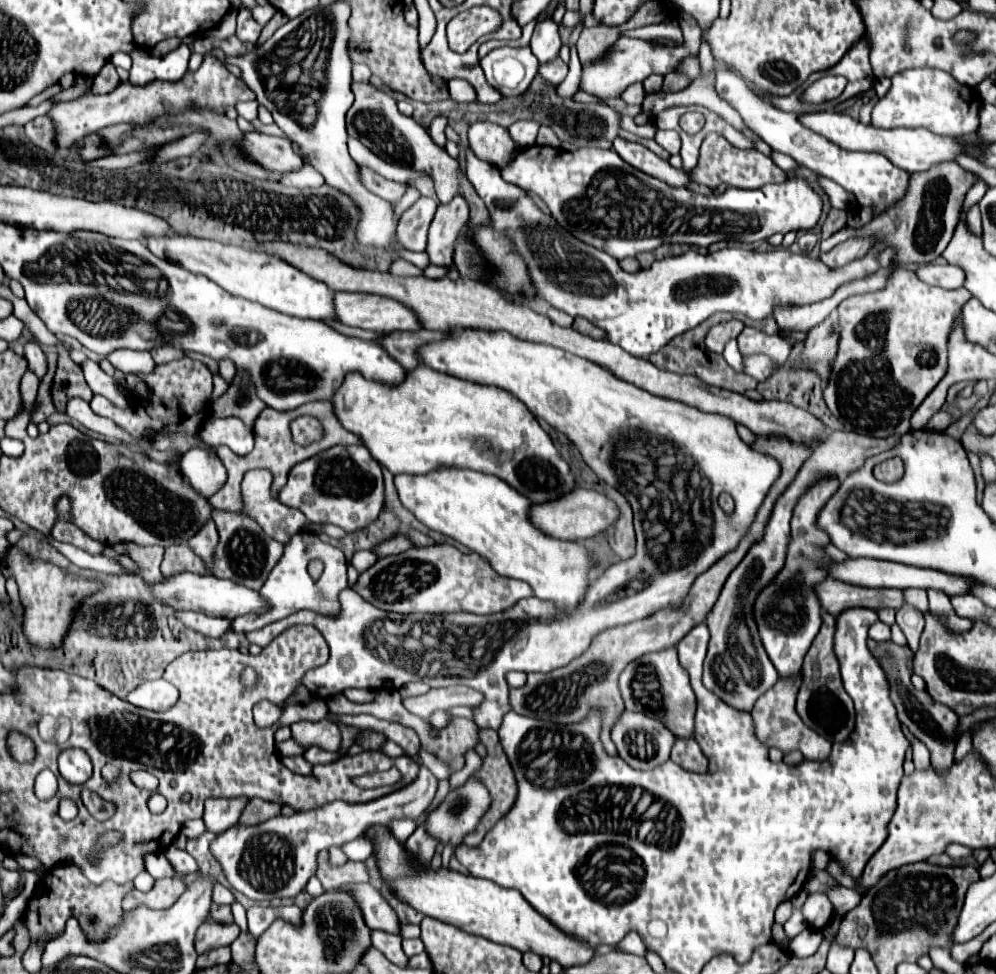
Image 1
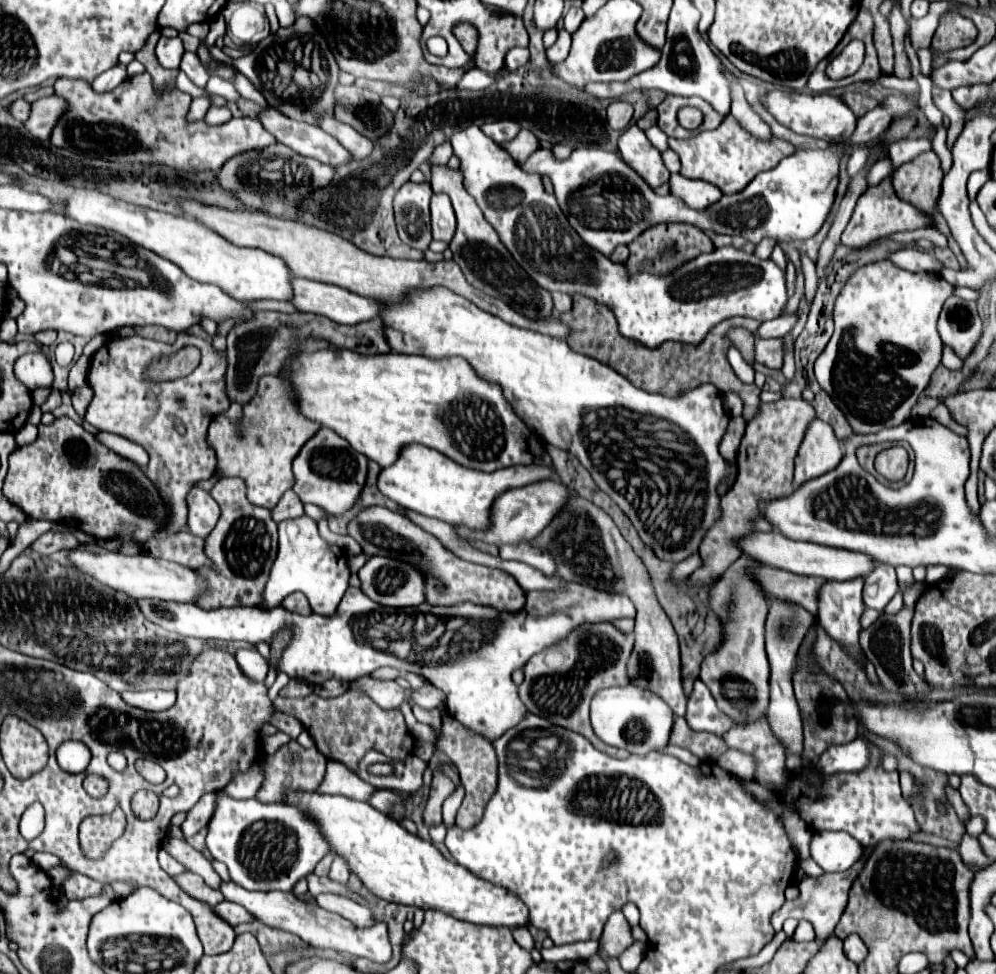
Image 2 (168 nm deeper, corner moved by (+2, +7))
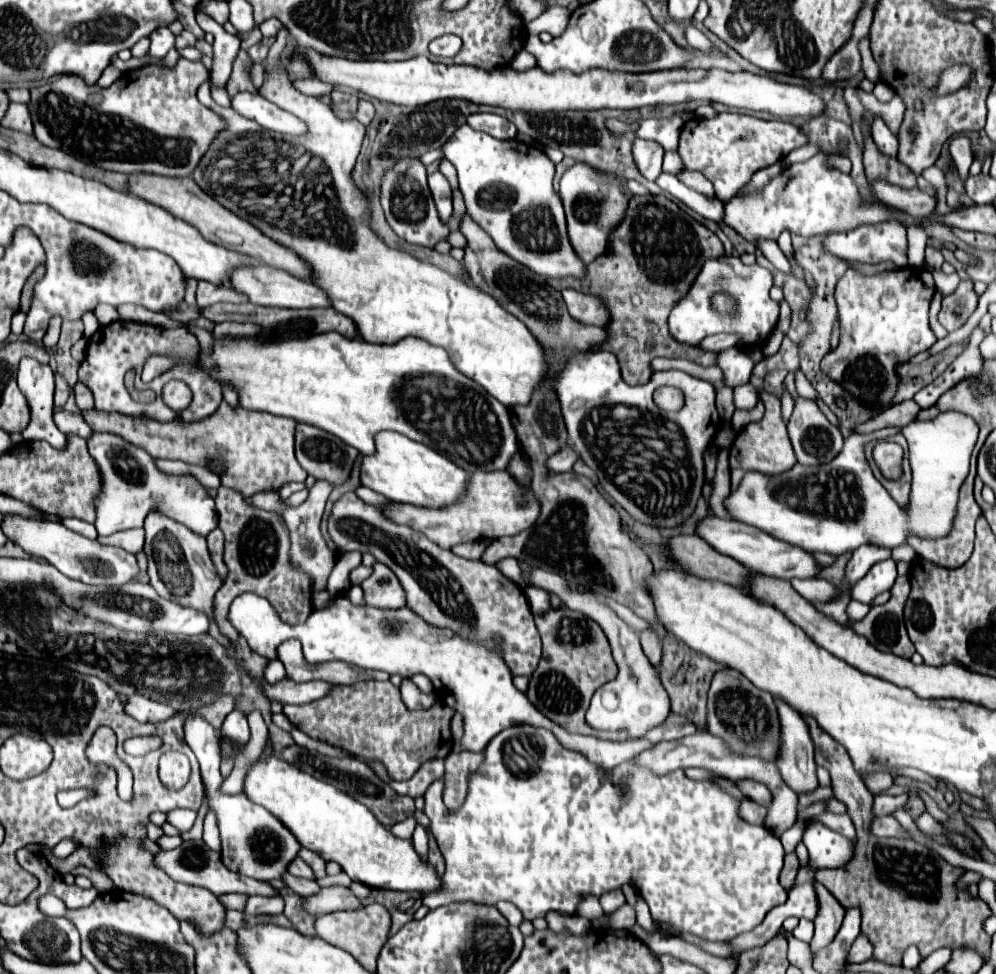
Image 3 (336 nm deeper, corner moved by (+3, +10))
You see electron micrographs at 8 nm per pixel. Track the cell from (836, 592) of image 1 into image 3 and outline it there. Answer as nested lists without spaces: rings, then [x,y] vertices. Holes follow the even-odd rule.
[[[696,534],[674,536],[668,546],[674,560],[686,566],[698,578],[720,580],[732,586],[750,586],[752,570],[748,570],[734,558],[716,552],[712,546],[706,544],[706,540]]]

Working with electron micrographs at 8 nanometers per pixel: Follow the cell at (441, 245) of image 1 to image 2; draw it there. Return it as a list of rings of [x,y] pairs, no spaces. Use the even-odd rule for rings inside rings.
[[[435,193],[431,197],[431,225],[433,225],[433,239],[451,241],[455,233],[455,215],[451,201],[445,193]]]

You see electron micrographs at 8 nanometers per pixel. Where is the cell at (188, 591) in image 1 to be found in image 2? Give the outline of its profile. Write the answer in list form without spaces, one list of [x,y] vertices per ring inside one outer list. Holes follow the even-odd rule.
[[[73,549],[69,551],[67,557],[71,561],[71,567],[75,567],[85,577],[91,577],[101,585],[113,591],[121,591],[135,599],[151,597],[151,599],[165,599],[165,601],[195,603],[199,593],[205,591],[205,583],[195,575],[193,569],[165,559],[155,559],[147,553],[123,555],[123,553],[91,553],[87,549]]]

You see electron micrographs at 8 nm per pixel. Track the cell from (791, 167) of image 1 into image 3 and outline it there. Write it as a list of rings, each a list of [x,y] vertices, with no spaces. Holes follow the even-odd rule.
[[[688,26],[686,28],[686,38],[688,38],[688,44],[700,52],[710,52],[712,50],[712,42],[694,26]]]

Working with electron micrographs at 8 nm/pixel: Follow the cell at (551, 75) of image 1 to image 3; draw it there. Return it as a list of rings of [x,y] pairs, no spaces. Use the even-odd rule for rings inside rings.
[[[554,6],[554,8],[548,8],[544,14],[540,14],[536,20],[528,22],[526,30],[528,34],[548,32],[554,38],[560,38],[564,34],[564,28],[568,26],[568,18],[570,18],[570,12],[566,8]]]

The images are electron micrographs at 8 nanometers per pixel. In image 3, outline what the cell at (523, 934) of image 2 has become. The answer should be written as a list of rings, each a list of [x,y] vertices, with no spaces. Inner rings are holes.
[[[498,902],[496,904],[496,908],[506,916],[506,920],[508,920],[508,924],[512,924],[512,926],[520,926],[522,924],[522,914],[520,914],[520,910],[514,906],[514,904],[508,904],[508,902]]]

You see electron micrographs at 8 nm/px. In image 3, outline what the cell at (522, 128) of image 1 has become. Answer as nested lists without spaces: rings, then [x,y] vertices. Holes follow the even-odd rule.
[[[472,114],[468,116],[468,124],[474,130],[482,130],[500,140],[512,140],[518,134],[516,126],[508,118],[498,116],[498,114]]]

